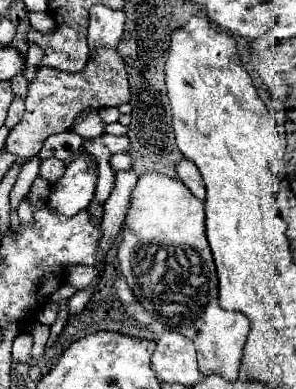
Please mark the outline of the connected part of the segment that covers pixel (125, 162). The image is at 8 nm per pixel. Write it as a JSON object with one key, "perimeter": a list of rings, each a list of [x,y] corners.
{"perimeter":[[[119,152],[119,154],[113,154],[109,162],[111,162],[113,172],[119,172],[119,170],[129,170],[129,168],[131,168],[131,154],[129,154],[129,152]]]}

